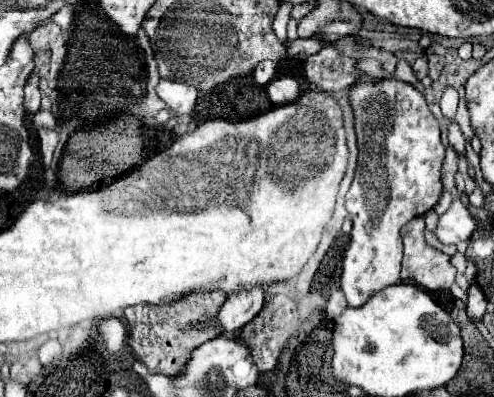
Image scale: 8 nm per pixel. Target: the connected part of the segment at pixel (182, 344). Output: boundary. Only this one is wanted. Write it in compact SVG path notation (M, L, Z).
M191 293L183 297L183 301L177 301L175 305L133 305L125 309L125 321L129 325L129 345L133 349L133 355L141 359L149 373L163 373L163 375L175 375L183 369L191 349L199 347L203 341L217 337L219 329L215 327L203 327L195 333L187 333L185 329L199 321L199 317L215 315L219 311L219 305L223 305L227 297L223 293Z

